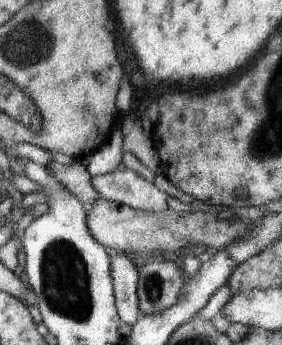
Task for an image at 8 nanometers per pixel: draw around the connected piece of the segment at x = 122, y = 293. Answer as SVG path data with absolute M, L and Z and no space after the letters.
M109 253L115 303L120 320L134 325L142 316L137 295L138 269L122 253Z

